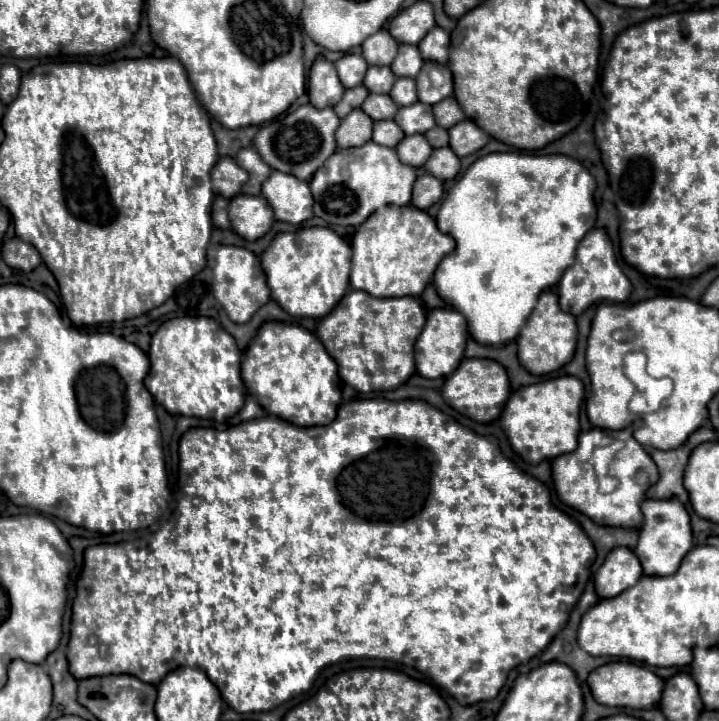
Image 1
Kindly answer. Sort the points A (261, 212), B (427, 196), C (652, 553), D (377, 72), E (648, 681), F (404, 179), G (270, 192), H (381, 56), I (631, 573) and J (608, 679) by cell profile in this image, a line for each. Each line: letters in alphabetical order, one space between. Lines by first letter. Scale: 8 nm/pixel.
A
B
C
D
E J
F
G
H
I

